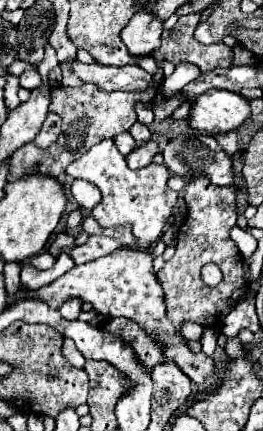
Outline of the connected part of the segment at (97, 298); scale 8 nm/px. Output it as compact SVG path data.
M117 249L107 257L89 261L85 265L73 267L63 277L55 279L51 285L45 285L37 291L19 291L17 299L23 297L37 297L45 301L51 309L59 309L59 305L71 297L79 297L83 301L89 301L103 317L129 317L133 319L141 329L151 333L151 337L165 345L165 357L181 367L185 375L201 385L215 369L215 363L205 353L193 355L185 343L183 337L179 337L171 325L171 321L165 317L165 305L163 305L163 289L153 273L153 259L151 251L141 249Z

